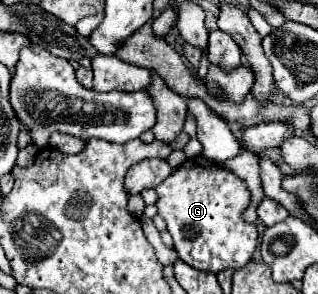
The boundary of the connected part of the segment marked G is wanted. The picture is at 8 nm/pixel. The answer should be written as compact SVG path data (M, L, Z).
M199 155L177 167L155 191L159 195L159 215L167 223L181 261L209 273L221 273L225 269L237 271L251 261L259 231L255 223L245 219L249 189L235 173Z

